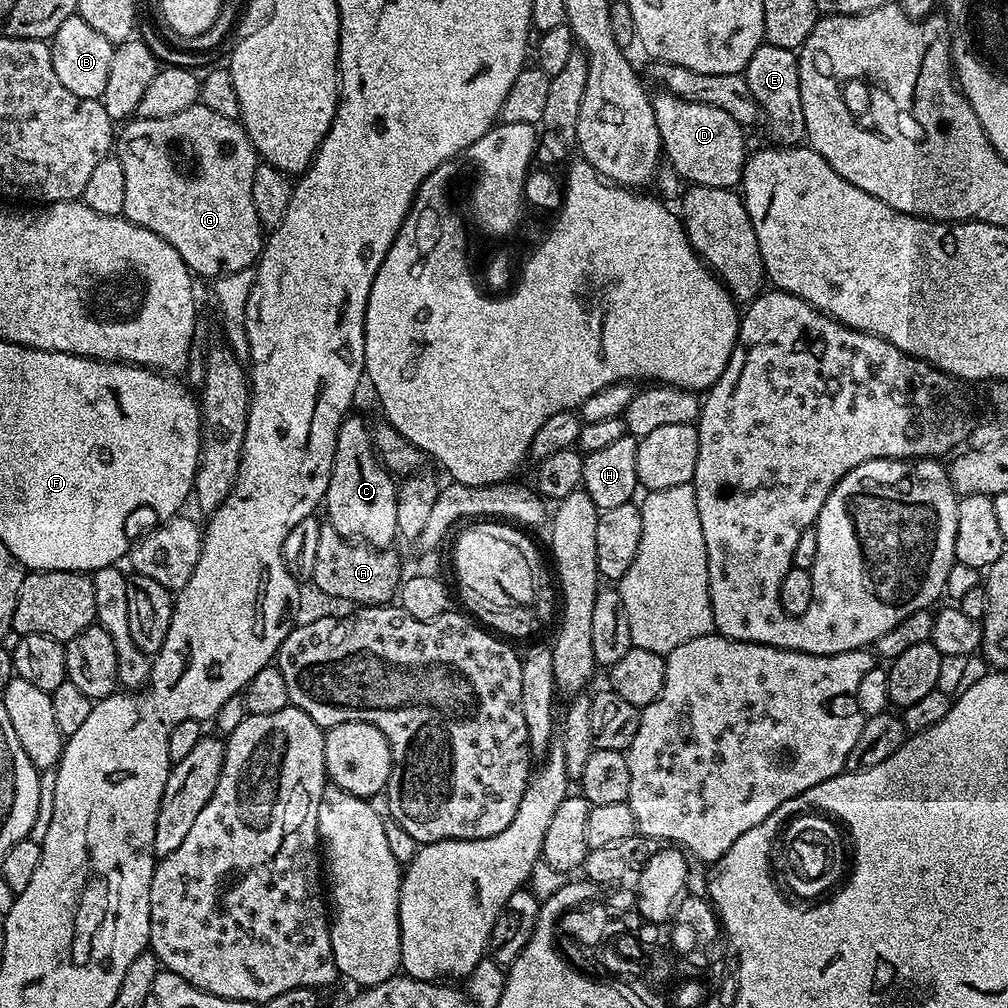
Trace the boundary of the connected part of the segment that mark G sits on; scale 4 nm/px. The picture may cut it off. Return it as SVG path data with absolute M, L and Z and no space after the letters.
M197 102L192 107L182 110L182 114L170 114L166 118L150 118L149 120L132 118L121 128L124 129L121 132L119 129L118 139L114 144L114 152L115 155L120 157L122 170L126 173L126 202L122 213L125 220L134 222L138 226L158 234L167 244L174 246L174 250L178 250L178 254L184 265L188 267L189 272L197 277L217 278L234 271L246 270L247 267L253 266L259 261L260 254L264 251L266 236L260 226L258 210L254 210L254 170L258 163L258 157L255 146L250 142L244 126L239 120L222 118L222 114L205 108L203 104Z

